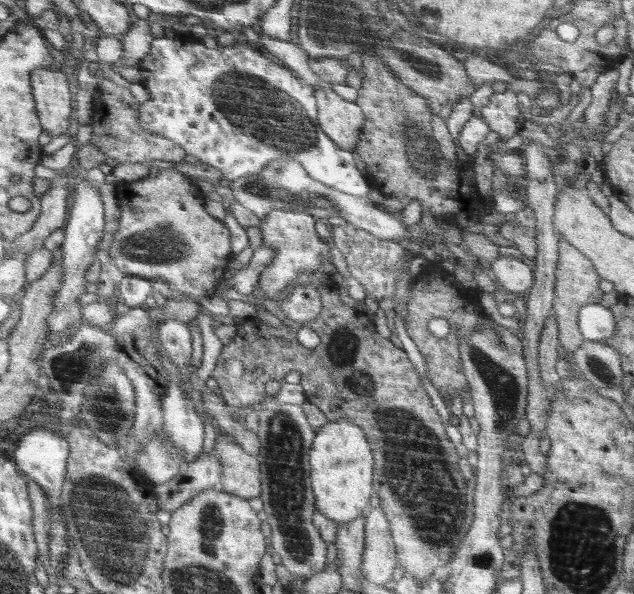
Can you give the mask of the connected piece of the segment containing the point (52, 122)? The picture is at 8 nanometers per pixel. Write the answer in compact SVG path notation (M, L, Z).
M55 66L35 70L31 78L44 131L54 136L67 134L75 111L69 77Z

